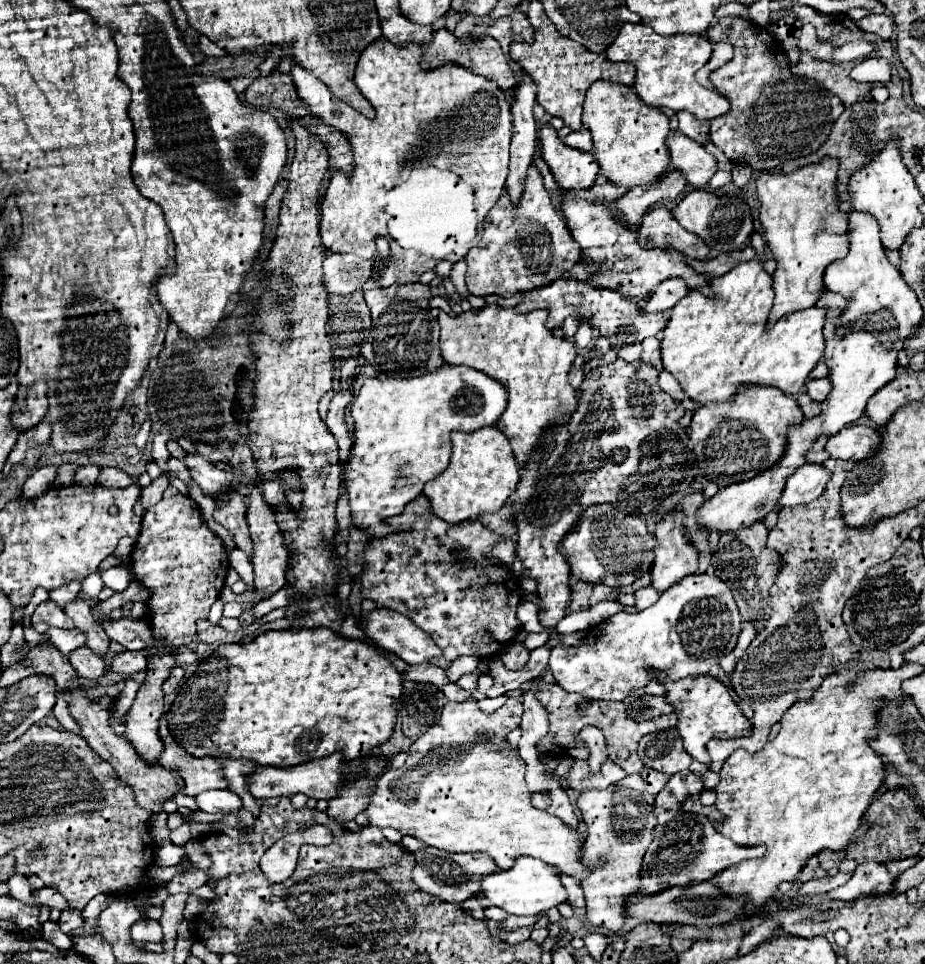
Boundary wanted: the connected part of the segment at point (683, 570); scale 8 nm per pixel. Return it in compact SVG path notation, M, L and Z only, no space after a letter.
M680 509L668 511L658 523L654 537L658 541L652 565L652 585L662 593L686 575L694 575L698 569L698 551L690 543L686 527L686 513Z

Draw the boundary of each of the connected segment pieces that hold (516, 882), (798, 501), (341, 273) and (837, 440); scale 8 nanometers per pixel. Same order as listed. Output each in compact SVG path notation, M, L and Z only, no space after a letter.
M518 857L514 861L514 867L484 875L480 879L480 893L496 907L502 907L512 915L538 915L566 901L566 889L560 883L558 871L548 863L532 857Z
M802 465L794 475L788 477L782 497L778 499L778 509L796 507L810 503L822 495L826 483L830 481L830 473L822 465Z
M330 253L324 261L324 285L328 293L348 295L372 277L372 261L352 253Z
M848 425L840 433L832 435L826 443L826 451L832 459L866 459L880 443L880 433L874 427Z

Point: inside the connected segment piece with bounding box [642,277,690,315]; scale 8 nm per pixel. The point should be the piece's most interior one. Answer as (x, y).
(668, 293)

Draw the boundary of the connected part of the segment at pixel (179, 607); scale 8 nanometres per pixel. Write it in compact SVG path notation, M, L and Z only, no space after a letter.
M168 487L164 497L150 507L142 517L142 529L134 551L130 553L130 571L136 583L144 585L150 591L146 603L146 621L154 635L160 635L166 651L176 651L180 647L190 647L196 641L196 623L208 619L208 611L218 599L228 571L228 551L222 541L208 529L200 509L194 499L182 495L176 487Z

